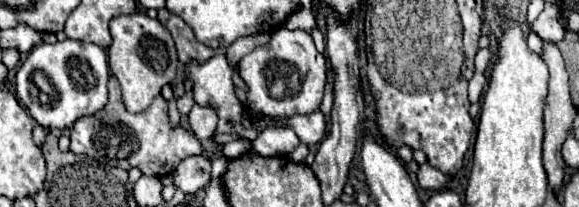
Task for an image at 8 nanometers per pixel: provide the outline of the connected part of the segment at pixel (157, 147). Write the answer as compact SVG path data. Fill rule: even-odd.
M114 76L108 82L108 90L110 90L108 106L94 116L80 118L72 126L70 150L74 154L86 154L102 164L118 166L124 170L130 170L136 166L146 176L156 176L156 178L160 178L164 174L172 174L184 158L202 154L202 146L194 134L186 132L182 126L178 126L178 128L170 126L168 104L162 96L158 96L146 112L130 114L122 104L120 84Z

